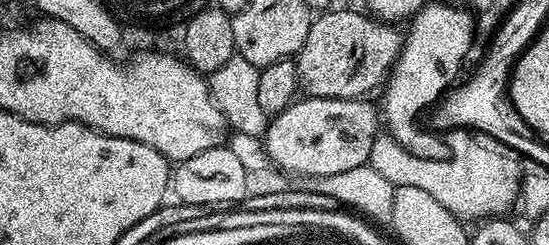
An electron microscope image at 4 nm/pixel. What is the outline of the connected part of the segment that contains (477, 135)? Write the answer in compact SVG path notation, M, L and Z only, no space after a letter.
M456 130L453 137L455 142L450 142L448 157L429 160L409 150L390 134L378 134L367 154L367 163L394 188L420 188L459 219L482 220L512 210L521 190L523 165L520 158L506 144L485 132Z

